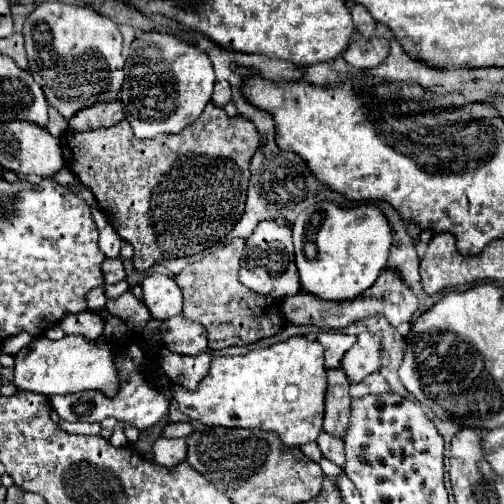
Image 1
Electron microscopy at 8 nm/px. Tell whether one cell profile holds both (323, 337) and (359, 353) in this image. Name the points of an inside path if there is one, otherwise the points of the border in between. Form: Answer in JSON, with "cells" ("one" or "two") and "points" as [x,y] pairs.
{"cells":"two","points":[[341,368],[346,352],[356,343],[357,337]]}

